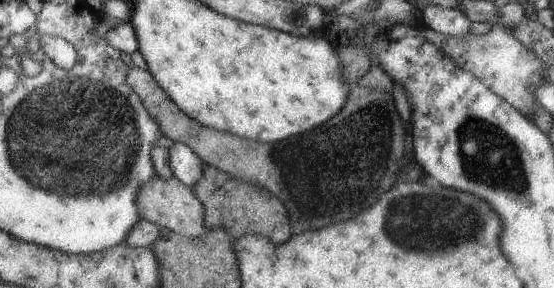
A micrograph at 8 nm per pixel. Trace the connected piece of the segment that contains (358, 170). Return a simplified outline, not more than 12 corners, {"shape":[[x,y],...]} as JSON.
{"shape":[[150,70],[129,81],[164,136],[278,191],[296,235],[394,187],[406,123],[358,85],[340,115],[258,143],[188,115]]}

